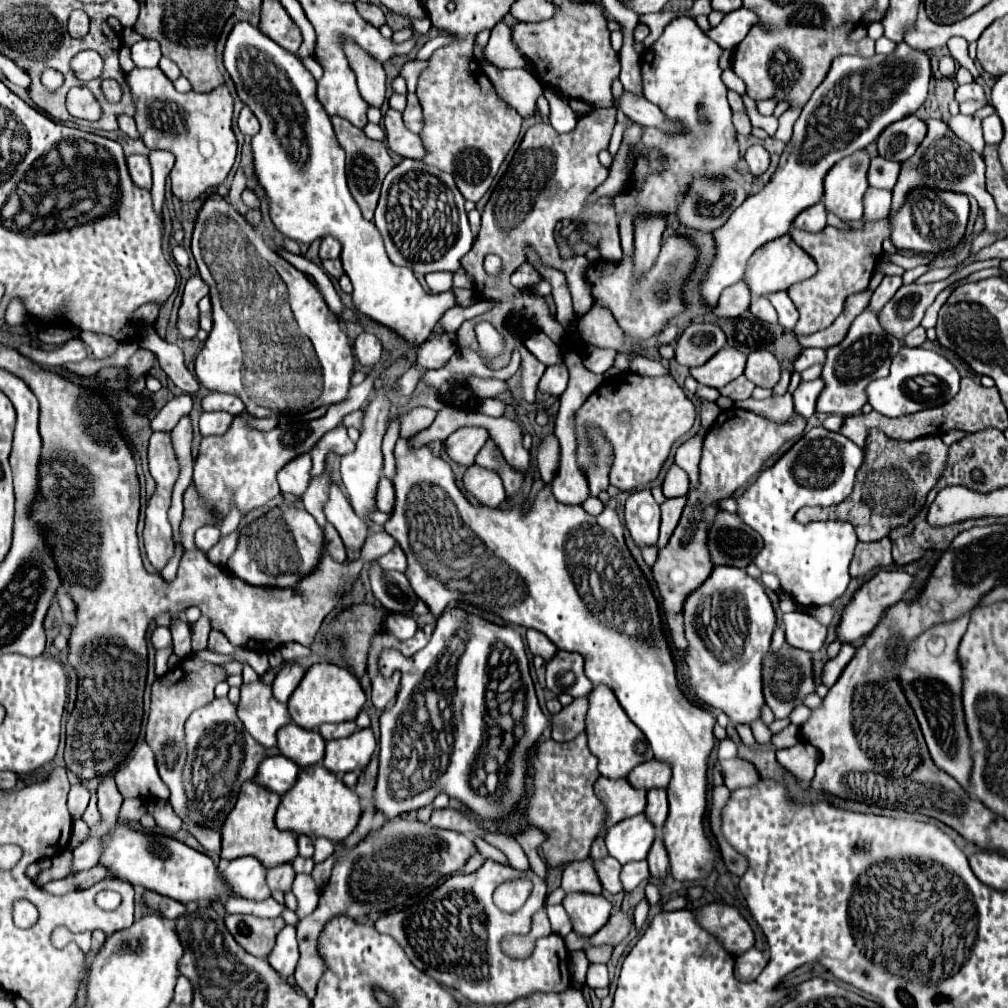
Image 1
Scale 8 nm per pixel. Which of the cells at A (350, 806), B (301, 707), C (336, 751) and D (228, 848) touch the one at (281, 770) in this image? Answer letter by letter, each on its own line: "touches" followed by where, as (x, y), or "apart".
A: touches (293, 783)
B: apart
C: apart
D: touches (266, 788)

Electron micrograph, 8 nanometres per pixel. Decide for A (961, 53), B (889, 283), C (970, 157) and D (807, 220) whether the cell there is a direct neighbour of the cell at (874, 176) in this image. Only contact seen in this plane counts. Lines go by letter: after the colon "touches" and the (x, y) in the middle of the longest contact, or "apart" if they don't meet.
A: apart
B: apart
C: touches (897, 177)
D: apart

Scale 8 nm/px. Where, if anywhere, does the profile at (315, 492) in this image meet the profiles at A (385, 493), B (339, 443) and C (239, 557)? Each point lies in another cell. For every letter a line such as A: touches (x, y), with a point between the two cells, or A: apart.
A: apart
B: touches (318, 474)
C: touches (310, 514)

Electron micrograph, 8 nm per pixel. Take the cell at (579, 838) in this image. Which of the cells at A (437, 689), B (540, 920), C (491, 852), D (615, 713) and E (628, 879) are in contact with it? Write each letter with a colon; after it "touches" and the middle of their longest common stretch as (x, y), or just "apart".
A: touches (527, 759)
B: apart
C: apart
D: touches (592, 754)
E: apart

